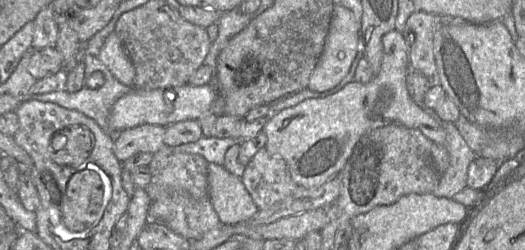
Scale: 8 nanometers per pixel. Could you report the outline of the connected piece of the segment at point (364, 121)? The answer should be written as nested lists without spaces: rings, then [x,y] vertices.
[[[391,30],[382,38],[383,57],[379,71],[368,83],[355,80],[336,93],[310,98],[272,113],[263,128],[267,135],[266,150],[282,158],[293,181],[305,188],[314,188],[336,176],[345,166],[360,138],[369,131],[390,124],[420,130],[434,143],[445,145],[443,121],[435,119],[410,97],[406,85],[408,42],[404,34]]]

